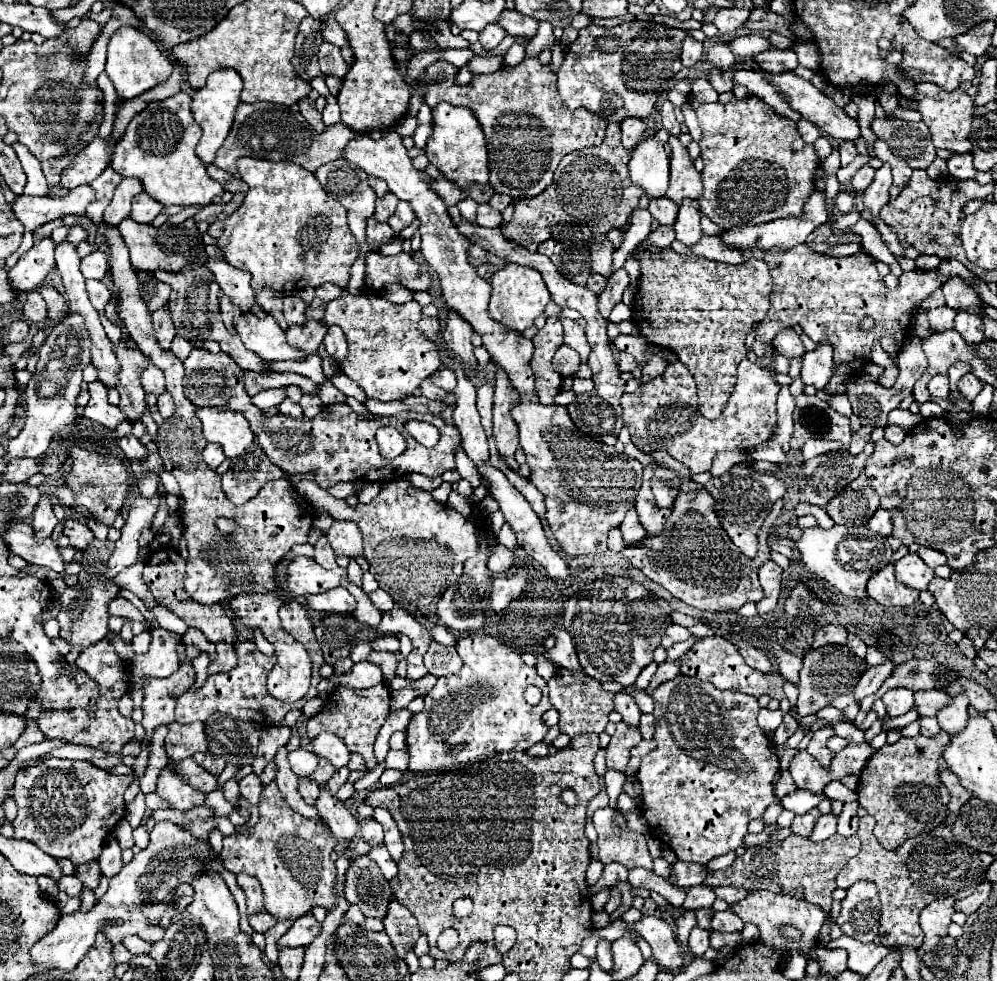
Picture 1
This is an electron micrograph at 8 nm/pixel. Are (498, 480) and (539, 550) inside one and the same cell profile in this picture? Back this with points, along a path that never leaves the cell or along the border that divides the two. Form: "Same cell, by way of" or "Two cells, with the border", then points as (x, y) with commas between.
Same cell, by way of (535, 533)

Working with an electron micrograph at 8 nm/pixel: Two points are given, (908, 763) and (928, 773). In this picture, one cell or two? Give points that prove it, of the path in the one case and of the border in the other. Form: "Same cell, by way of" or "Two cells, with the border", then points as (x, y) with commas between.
Same cell, by way of (928, 772)

